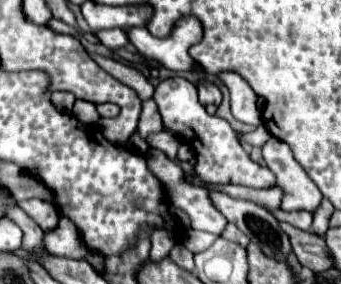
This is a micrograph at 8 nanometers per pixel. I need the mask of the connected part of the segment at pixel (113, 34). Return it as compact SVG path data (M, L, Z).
M104 29L104 31L98 31L96 37L100 39L102 45L106 45L110 49L118 49L118 47L124 47L128 43L122 29Z

